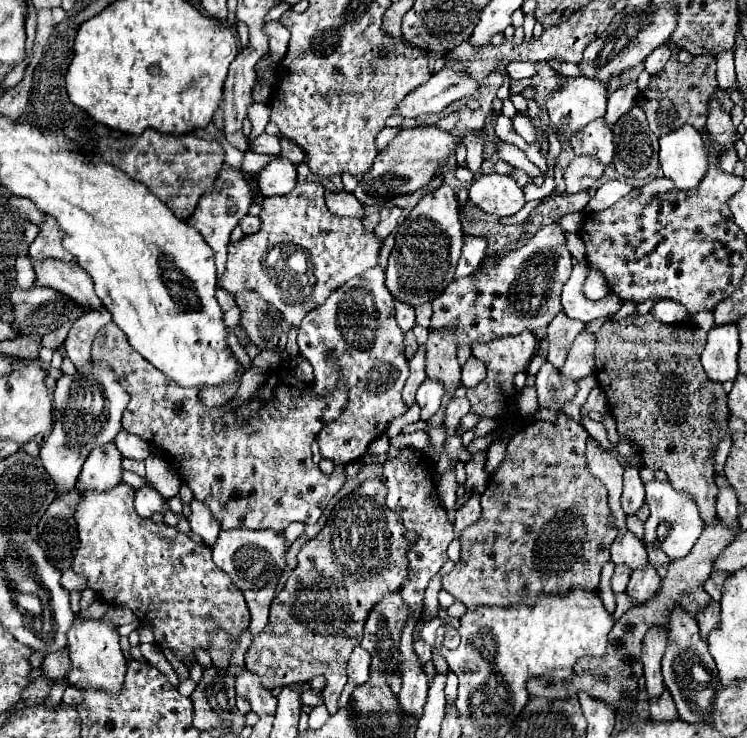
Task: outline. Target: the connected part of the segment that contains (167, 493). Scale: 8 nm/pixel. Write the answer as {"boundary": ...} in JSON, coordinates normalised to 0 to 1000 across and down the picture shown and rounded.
{"boundary":[[[199,618],[194,623],[197,631],[197,650],[205,656],[205,661],[218,672],[218,675],[229,675],[240,667],[240,656],[242,648],[240,642],[213,618]]]}

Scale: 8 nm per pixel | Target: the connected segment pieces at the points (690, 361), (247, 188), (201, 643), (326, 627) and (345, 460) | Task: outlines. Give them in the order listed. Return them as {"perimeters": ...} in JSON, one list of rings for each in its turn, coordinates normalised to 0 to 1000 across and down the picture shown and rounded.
{"perimeters":[[[[871,425],[842,428],[829,436],[813,434],[799,455],[797,488],[799,488],[799,515],[810,531],[815,558],[826,572],[826,585],[834,593],[858,602],[855,615],[863,623],[863,631],[871,637],[888,637],[896,648],[896,656],[906,667],[922,669],[936,688],[936,699],[944,710],[960,705],[957,694],[957,669],[963,667],[957,656],[957,623],[954,615],[960,602],[973,588],[976,553],[973,534],[963,518],[952,518],[936,491],[936,482],[946,463],[946,450],[933,442],[893,442],[880,436]]],[[[299,225],[290,244],[288,244],[288,255],[277,263],[269,266],[264,285],[258,287],[258,293],[250,298],[258,309],[264,309],[269,314],[269,320],[274,322],[274,328],[285,336],[288,341],[288,358],[290,358],[292,377],[301,371],[301,350],[304,350],[304,331],[307,331],[307,317],[309,312],[317,306],[317,301],[333,290],[333,282],[339,276],[339,255],[333,249],[333,244],[328,244],[325,233],[309,228],[309,225]]],[[[162,653],[162,656],[157,656],[154,661],[149,661],[149,664],[138,667],[138,669],[133,669],[133,667],[111,667],[111,669],[108,669],[108,680],[106,680],[106,686],[103,686],[103,694],[100,694],[100,705],[103,705],[103,718],[106,718],[106,734],[108,734],[108,737],[106,737],[106,743],[103,743],[103,751],[100,751],[100,756],[98,756],[95,770],[98,770],[106,780],[111,780],[111,783],[116,786],[116,794],[124,797],[138,816],[173,824],[189,843],[194,843],[194,846],[205,854],[207,870],[216,873],[218,878],[229,881],[229,883],[234,886],[234,892],[240,892],[245,900],[253,902],[253,900],[264,897],[261,883],[264,883],[264,881],[280,881],[280,878],[282,878],[282,864],[285,864],[285,859],[288,859],[290,854],[301,854],[312,867],[320,867],[320,862],[331,854],[333,829],[331,829],[331,816],[325,813],[325,802],[317,799],[317,797],[307,789],[307,783],[301,780],[301,775],[293,772],[293,770],[285,764],[285,759],[282,759],[282,743],[274,740],[274,737],[258,734],[250,724],[242,724],[234,713],[224,713],[224,710],[218,710],[218,707],[210,710],[210,707],[205,707],[202,702],[199,702],[199,705],[197,705],[197,702],[189,702],[189,699],[181,694],[181,686],[178,686],[178,661],[175,661],[173,656],[165,656],[165,653]]],[[[507,648],[486,653],[475,667],[448,683],[432,718],[398,751],[398,770],[390,775],[379,799],[363,816],[360,843],[355,854],[339,867],[328,889],[328,902],[333,911],[341,911],[349,919],[355,932],[371,935],[384,927],[414,924],[419,916],[430,913],[438,921],[438,932],[432,935],[435,957],[440,967],[454,962],[451,951],[465,924],[462,902],[473,878],[486,864],[486,848],[497,824],[507,818],[518,802],[531,802],[545,789],[545,743],[550,743],[556,721],[545,718],[539,705],[534,705],[534,699],[518,688],[515,672],[518,659]]],[[[502,360],[475,379],[451,390],[422,423],[406,431],[398,453],[400,477],[422,501],[420,537],[442,534],[462,512],[465,547],[459,558],[427,585],[430,618],[465,631],[489,618],[494,602],[505,596],[521,572],[545,558],[537,528],[548,509],[539,450],[529,436],[526,401],[515,390],[515,369]]]]}

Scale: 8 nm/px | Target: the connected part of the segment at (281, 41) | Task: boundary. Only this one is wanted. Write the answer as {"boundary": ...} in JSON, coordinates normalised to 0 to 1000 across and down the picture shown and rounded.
{"boundary":[[[360,30],[357,33],[357,49],[360,49],[360,76],[365,87],[373,87],[384,70],[387,60],[387,41],[379,38],[376,30]]]}

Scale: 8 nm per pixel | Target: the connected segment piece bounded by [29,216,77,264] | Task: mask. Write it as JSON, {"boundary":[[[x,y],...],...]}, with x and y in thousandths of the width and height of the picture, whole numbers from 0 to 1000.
{"boundary":[[[63,293],[63,301],[58,306],[52,306],[52,320],[39,333],[41,355],[50,358],[63,350],[82,352],[82,355],[103,355],[90,339],[82,336],[82,322],[84,322],[84,317],[79,314],[79,304],[74,304],[74,298],[68,298],[68,293]]]}

